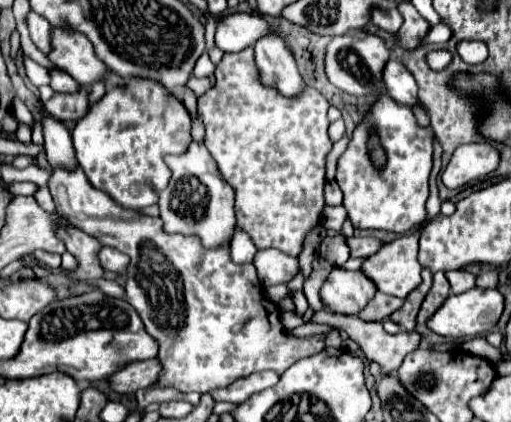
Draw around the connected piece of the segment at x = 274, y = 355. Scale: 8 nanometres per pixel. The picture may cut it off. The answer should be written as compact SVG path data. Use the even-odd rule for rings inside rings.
M76 165L74 169L54 167L54 169L52 169L52 175L50 175L50 179L48 179L48 189L50 189L52 197L54 197L56 211L58 211L62 217L66 217L74 227L80 227L84 233L94 235L102 245L116 247L118 251L126 253L126 255L132 259L132 261L130 261L130 267L128 267L128 275L126 275L126 285L124 285L126 301L138 311L138 315L140 315L140 319L142 319L144 329L148 331L148 335L156 339L156 343L158 343L158 361L160 361L160 367L162 367L162 371L160 371L160 375L158 375L158 379L156 379L156 383L154 383L152 387L172 387L172 389L176 389L176 391L180 391L180 393L196 391L196 393L202 395L202 393L210 393L210 391L214 391L214 389L228 387L228 385L232 385L234 381L238 381L238 379L242 379L242 377L248 377L248 375L252 375L252 373L258 373L258 371L268 371L268 369L272 369L272 371L276 371L278 375L282 375L282 371L286 371L286 369L288 369L290 365L294 365L296 361L300 361L300 359L304 359L304 357L312 357L312 355L320 353L320 351L326 347L326 343L324 343L326 335L294 337L292 333L288 333L288 331L284 329L284 325L280 323L280 309L270 307L270 305L274 305L274 303L272 303L270 299L266 299L262 285L258 283L256 267L250 265L250 263L248 263L248 265L238 265L238 263L234 263L232 257L230 257L230 243L224 243L224 245L220 245L220 247L216 247L216 249L204 249L202 243L198 241L198 235L166 233L166 231L162 229L162 219L160 219L160 217L148 217L148 215L142 215L142 213L138 213L138 211L126 211L126 209L118 207L118 203L114 203L104 191L92 187L92 185L88 183L88 179L86 179L86 175L84 175L84 171L82 171L80 165ZM182 285L184 285L184 303L186 303L186 315L184 315L184 319L182 319Z

